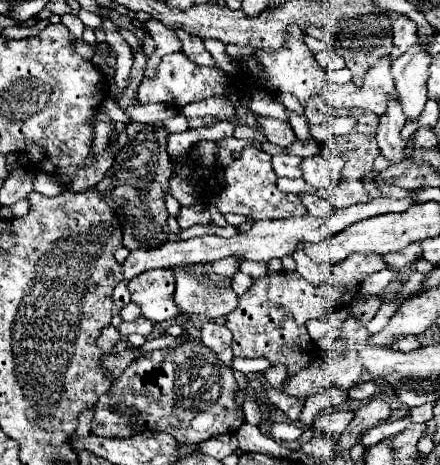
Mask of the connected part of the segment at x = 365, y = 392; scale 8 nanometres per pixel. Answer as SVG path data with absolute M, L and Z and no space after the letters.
M364 382L364 384L358 384L356 388L350 388L348 396L356 398L356 400L370 400L376 392L378 392L378 384L376 382Z

